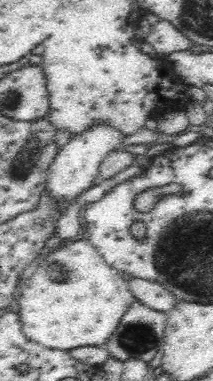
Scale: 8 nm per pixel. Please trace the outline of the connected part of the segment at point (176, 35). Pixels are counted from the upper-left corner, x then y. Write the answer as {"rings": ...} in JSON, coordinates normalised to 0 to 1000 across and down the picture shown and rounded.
{"rings":[[[737,50],[709,60],[709,71],[695,76],[690,113],[728,126],[742,150],[906,123],[892,105],[784,50]]]}

